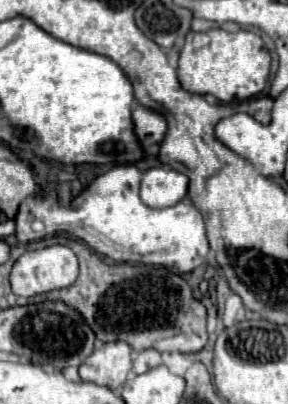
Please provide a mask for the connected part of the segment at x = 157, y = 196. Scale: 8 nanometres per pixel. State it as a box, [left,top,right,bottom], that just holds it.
[140,167,188,207]

